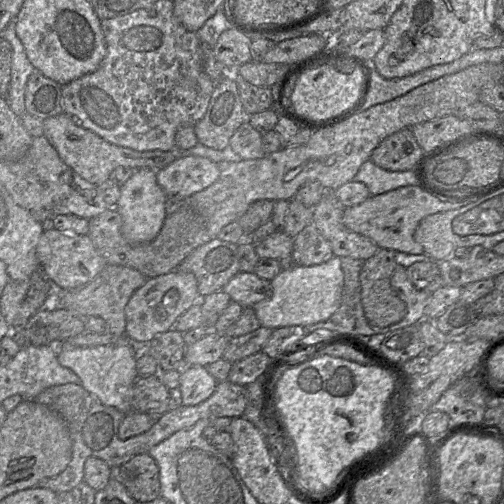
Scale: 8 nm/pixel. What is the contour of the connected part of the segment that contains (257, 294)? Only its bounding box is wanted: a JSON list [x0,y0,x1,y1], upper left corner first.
[223,272,271,308]

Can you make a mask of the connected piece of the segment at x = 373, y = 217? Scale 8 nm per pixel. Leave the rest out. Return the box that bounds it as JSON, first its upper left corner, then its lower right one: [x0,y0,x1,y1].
[343,184,473,254]

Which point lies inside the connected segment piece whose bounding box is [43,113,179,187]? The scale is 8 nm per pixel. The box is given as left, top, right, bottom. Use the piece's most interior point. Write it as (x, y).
(92, 158)

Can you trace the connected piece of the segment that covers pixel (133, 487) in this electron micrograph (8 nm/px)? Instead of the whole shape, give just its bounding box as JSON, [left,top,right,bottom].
[114,453,161,502]

